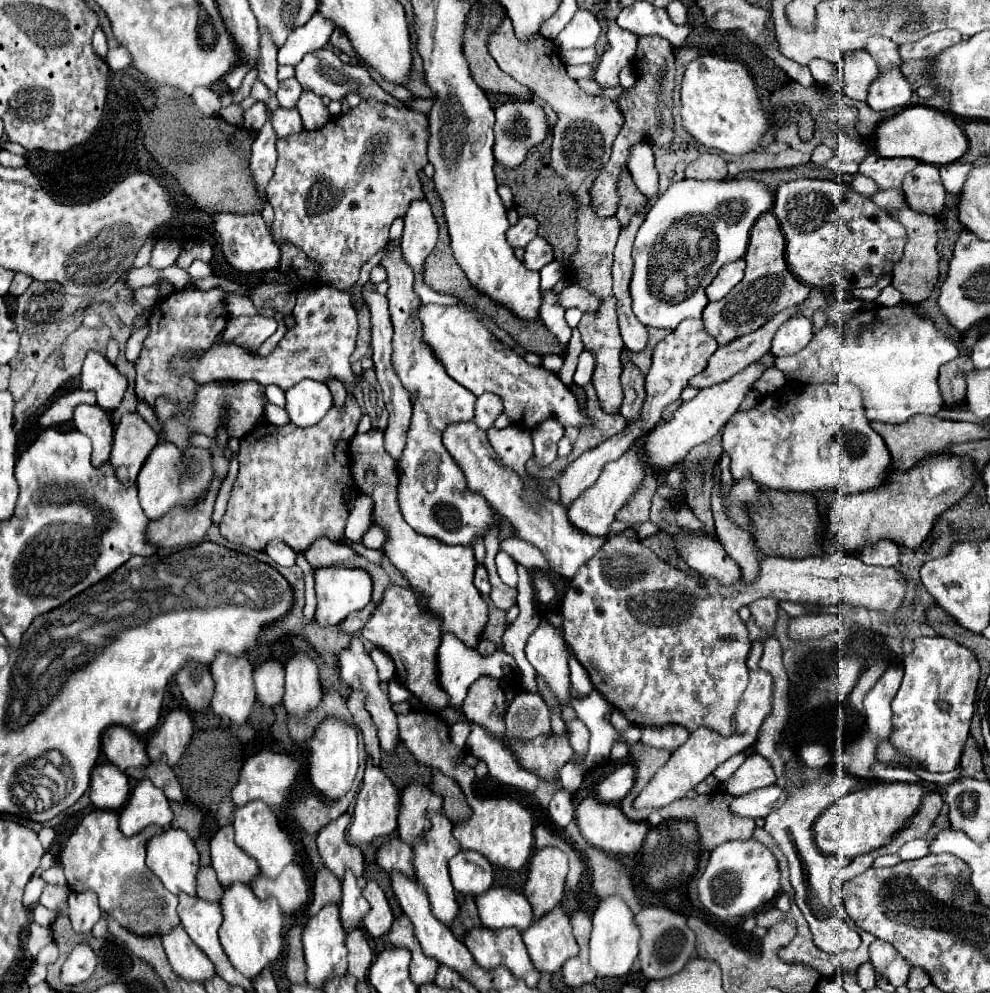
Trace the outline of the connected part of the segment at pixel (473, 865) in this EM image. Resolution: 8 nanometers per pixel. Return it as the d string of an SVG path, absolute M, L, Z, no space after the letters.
M460 849L460 853L456 853L450 859L448 869L450 869L452 885L460 893L480 895L488 891L488 887L492 887L492 875L494 875L492 865L484 855L476 851Z

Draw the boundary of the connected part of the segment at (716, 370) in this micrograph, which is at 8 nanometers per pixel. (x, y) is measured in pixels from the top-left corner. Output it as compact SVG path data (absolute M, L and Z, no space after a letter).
M788 307L788 309L784 309L778 315L774 315L758 331L742 335L740 339L734 339L726 347L718 349L710 357L708 367L702 373L698 373L690 381L690 385L698 387L698 389L704 389L704 387L710 387L712 383L722 383L722 381L730 379L732 375L736 375L738 371L742 371L744 367L748 367L750 363L760 361L770 351L770 343L772 343L772 337L776 333L776 329L784 321L788 321L798 309L800 307Z

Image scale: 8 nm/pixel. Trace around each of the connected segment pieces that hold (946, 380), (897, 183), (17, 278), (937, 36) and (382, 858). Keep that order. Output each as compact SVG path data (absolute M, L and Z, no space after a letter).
M960 355L948 363L944 363L940 367L940 389L942 389L942 397L944 397L944 403L954 407L956 403L960 403L956 399L956 395L962 395L962 391L966 393L966 387L964 387L964 377L966 373L972 369L972 359L968 355Z
M872 153L860 163L860 173L870 177L870 179L874 179L880 189L892 189L892 187L900 189L902 187L902 179L916 165L918 165L916 159L904 159L904 157L884 159L884 157Z
M16 273L16 275L14 275L14 281L12 281L12 285L10 285L10 295L22 295L22 293L28 289L30 283L32 283L32 279L30 279L28 275Z
M944 29L944 31L936 31L930 33L926 37L922 37L916 43L904 43L900 45L900 55L904 61L908 59L924 59L924 57L936 57L940 51L960 43L962 37L958 31L952 29Z
M400 837L388 839L376 853L376 863L390 871L402 871L406 875L414 875L414 865L412 865L412 847L404 843Z

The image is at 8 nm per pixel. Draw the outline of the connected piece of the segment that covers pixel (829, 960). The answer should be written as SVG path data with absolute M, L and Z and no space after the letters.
M792 901L792 909L786 915L758 915L756 925L758 927L770 927L782 919L794 919L798 925L798 935L792 939L792 943L788 943L786 947L782 947L778 951L778 957L784 963L808 965L808 967L820 971L820 977L834 977L834 955L828 955L814 945L812 933L806 925L806 919L794 901Z

